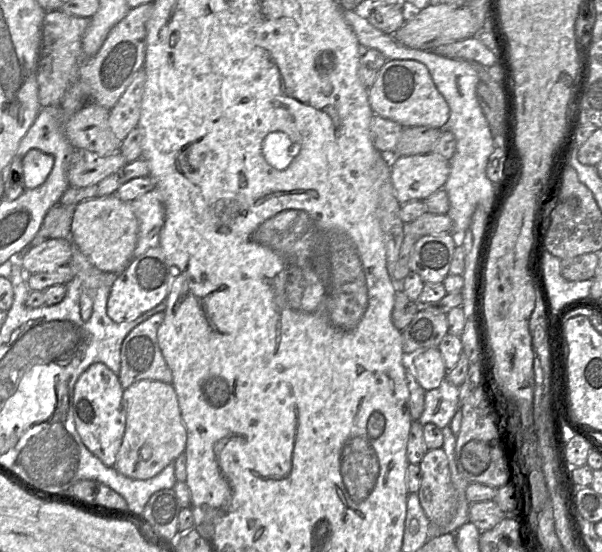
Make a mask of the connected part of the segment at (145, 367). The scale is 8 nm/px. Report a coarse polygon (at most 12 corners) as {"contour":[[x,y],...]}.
{"contour":[[158,312],[132,329],[120,351],[125,390],[144,380],[172,384],[158,345]]}

